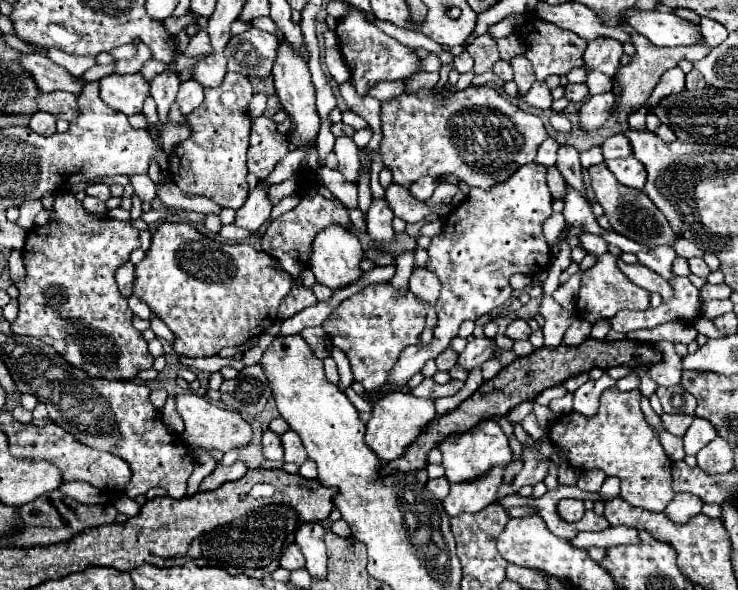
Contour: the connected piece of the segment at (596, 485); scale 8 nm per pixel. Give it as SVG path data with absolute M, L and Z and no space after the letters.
M587 470L587 472L581 472L581 476L577 480L577 486L585 492L597 492L605 478L607 476L601 474L601 470Z

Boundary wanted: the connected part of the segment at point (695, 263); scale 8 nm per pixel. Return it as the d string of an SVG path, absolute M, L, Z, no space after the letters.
M691 258L691 260L689 260L689 266L691 266L691 274L695 274L695 276L703 276L703 278L707 278L709 272L711 272L703 258Z

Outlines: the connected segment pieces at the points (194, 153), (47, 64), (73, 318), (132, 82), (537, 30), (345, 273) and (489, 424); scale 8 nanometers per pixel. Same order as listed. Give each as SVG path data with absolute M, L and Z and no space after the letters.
M227 72L223 84L215 90L205 90L203 104L187 114L193 134L177 150L169 154L169 172L173 182L187 194L205 196L223 208L239 210L249 194L247 186L247 146L251 120L245 114L253 96L251 82L245 76Z
M25 54L21 58L21 66L25 66L25 70L31 72L33 80L37 82L41 92L71 92L75 96L81 96L83 88L89 84L83 78L75 78L71 76L63 66L55 64L51 58L47 56L39 56L39 54Z
M67 192L57 196L53 212L55 218L49 220L49 224L33 226L27 232L23 246L25 278L15 282L19 288L19 316L11 328L19 336L33 336L45 344L51 344L67 362L85 370L87 374L109 380L133 380L139 370L153 366L153 356L149 354L141 332L137 332L131 324L133 312L127 298L117 288L115 272L119 266L129 262L131 252L141 246L139 230L129 220L91 216L81 202Z
M109 74L99 80L99 96L117 112L133 116L149 96L149 82L141 74Z
M529 14L529 16L525 16L523 24L519 26L519 34L525 40L523 56L533 64L537 80L545 80L551 74L567 76L573 68L585 68L583 52L587 48L587 42L583 38L579 38L575 32L563 30L547 20L541 20L541 18Z
M331 224L331 226L327 226L325 230L321 230L315 236L315 240L311 244L309 268L313 270L315 278L321 284L335 290L335 288L343 288L343 286L351 284L351 282L355 282L363 274L361 268L359 268L361 260L363 260L363 248L361 248L357 236L353 236L353 232L349 228L345 228L345 226Z
M481 420L475 428L463 432L463 434L451 434L439 444L439 450L443 454L443 466L445 476L449 482L469 482L473 478L479 478L489 468L497 464L507 464L511 460L511 448L507 442L507 436L503 434L501 426L493 420Z

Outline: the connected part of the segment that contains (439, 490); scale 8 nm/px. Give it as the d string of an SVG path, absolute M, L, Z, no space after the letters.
M445 476L435 478L435 480L429 480L427 486L429 486L429 490L433 490L433 494L437 494L437 498L441 498L441 500L449 494L449 482L447 482Z

